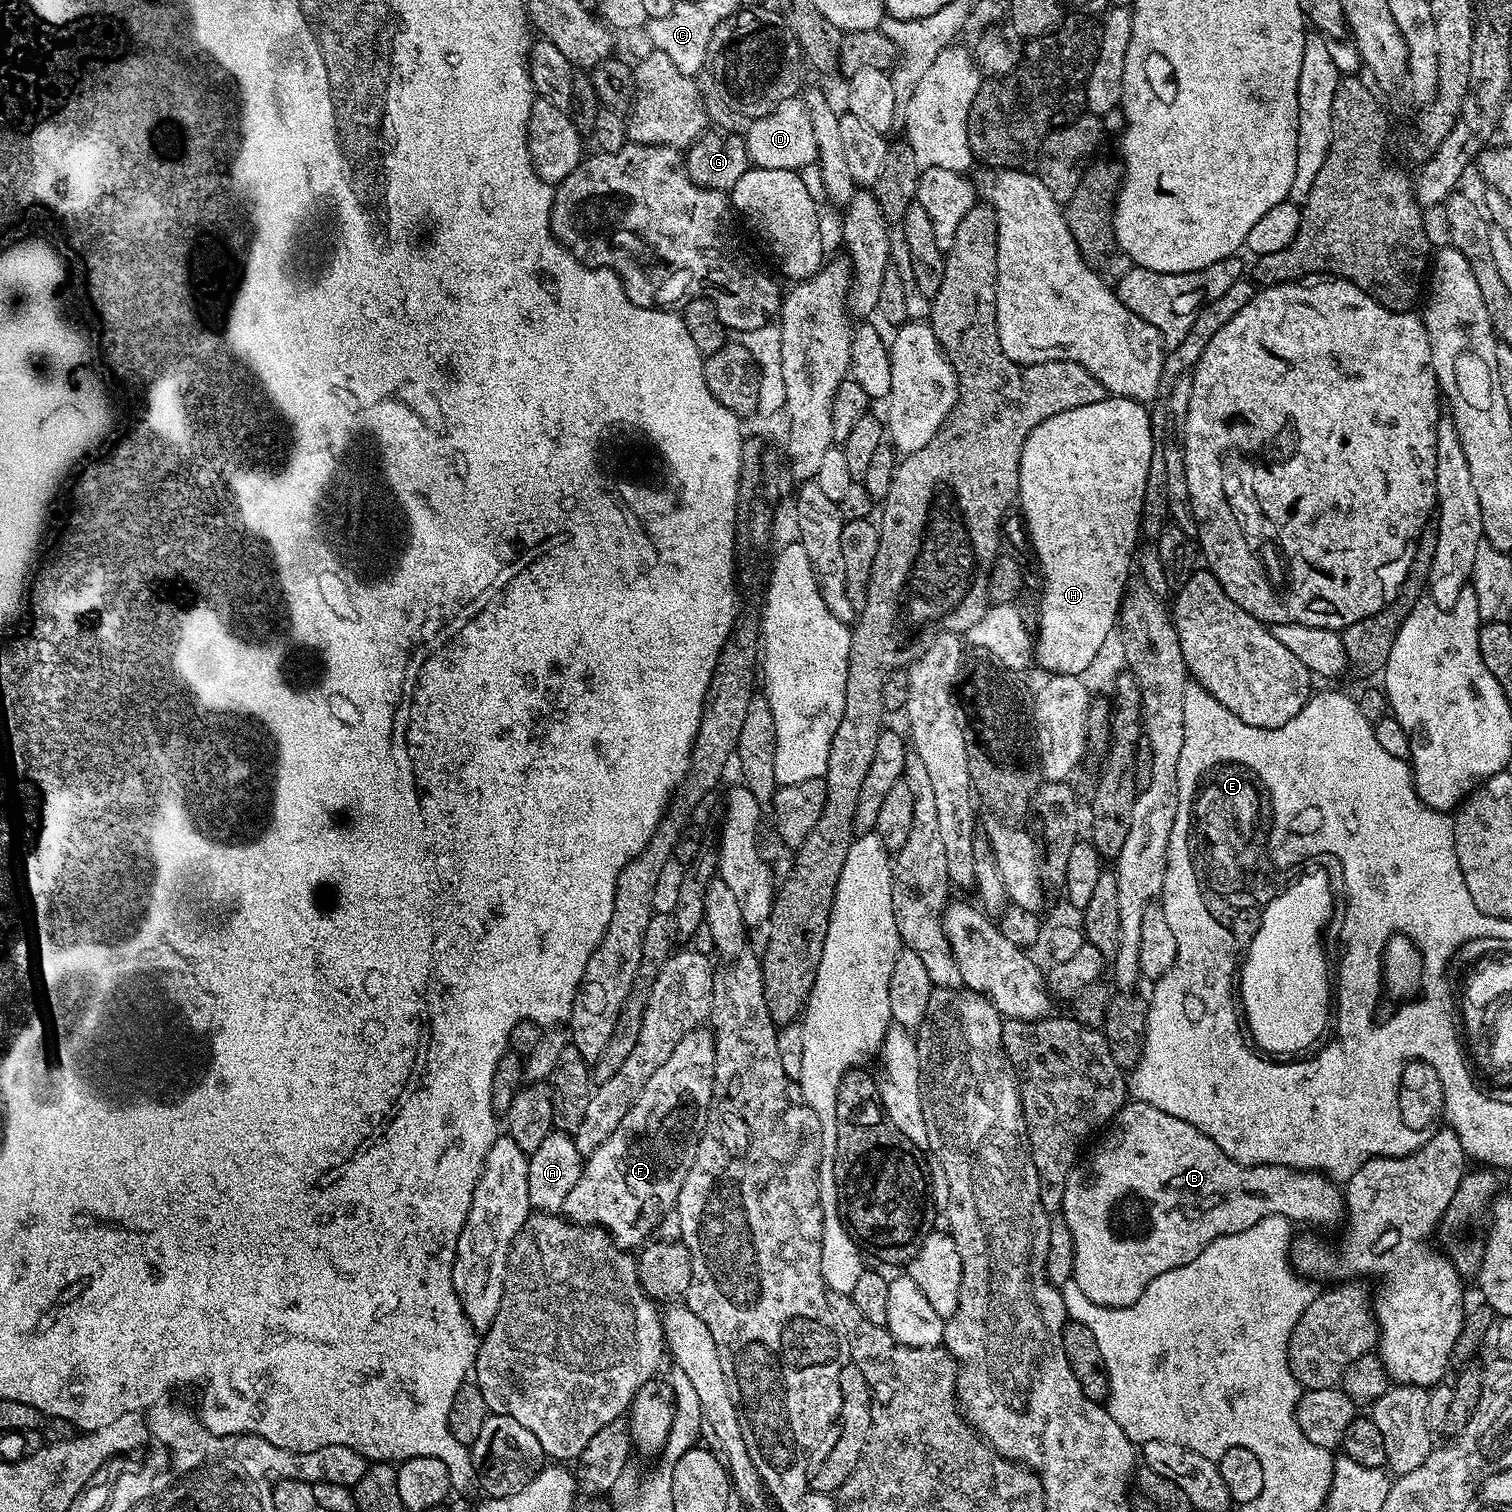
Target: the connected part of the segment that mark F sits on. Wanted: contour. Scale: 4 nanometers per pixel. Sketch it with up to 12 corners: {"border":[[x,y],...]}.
{"border":[[716,1037],[680,1039],[562,1209],[639,1249],[675,1209]]}

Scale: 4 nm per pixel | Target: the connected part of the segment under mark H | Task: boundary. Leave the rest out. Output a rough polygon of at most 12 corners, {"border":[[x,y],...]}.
{"border":[[1109,395],[1026,438],[1034,660],[1080,676],[1141,539],[1153,417]]}

